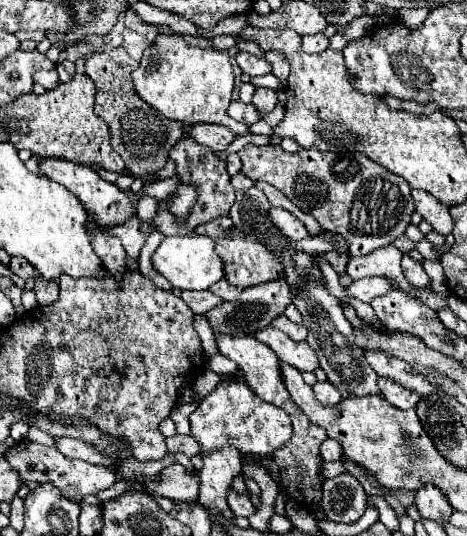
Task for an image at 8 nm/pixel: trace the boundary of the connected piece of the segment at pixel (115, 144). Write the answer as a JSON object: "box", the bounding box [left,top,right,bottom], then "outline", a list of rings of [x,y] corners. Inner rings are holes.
{"box":[85,47,185,175],"outline":[[[115,47],[109,51],[91,53],[85,61],[85,73],[95,83],[95,115],[109,125],[111,147],[121,155],[127,171],[135,175],[147,175],[155,173],[167,163],[169,149],[177,143],[177,137],[185,133],[183,125],[177,125],[177,121],[165,121],[157,109],[145,105],[145,101],[133,93],[131,71],[137,69],[137,65],[139,63],[129,57],[123,47]]]}

